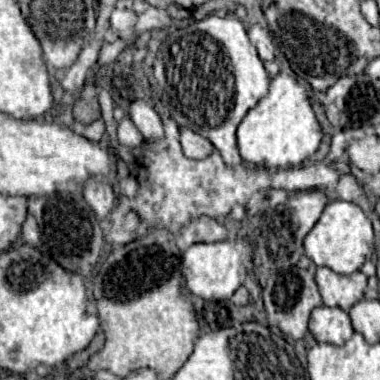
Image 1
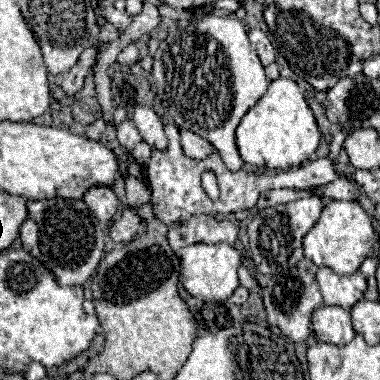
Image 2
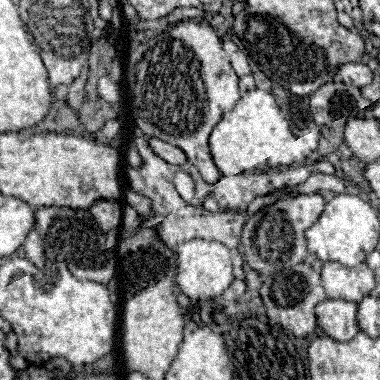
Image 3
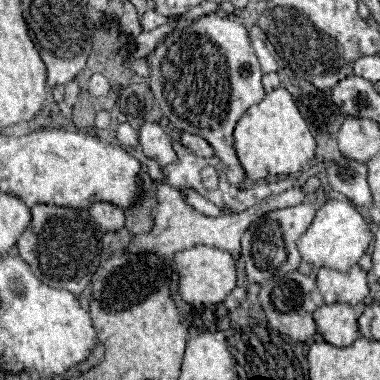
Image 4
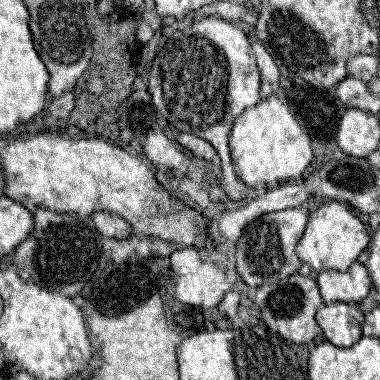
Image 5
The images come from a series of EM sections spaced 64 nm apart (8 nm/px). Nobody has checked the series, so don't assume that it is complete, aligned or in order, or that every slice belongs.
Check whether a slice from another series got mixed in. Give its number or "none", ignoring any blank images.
none

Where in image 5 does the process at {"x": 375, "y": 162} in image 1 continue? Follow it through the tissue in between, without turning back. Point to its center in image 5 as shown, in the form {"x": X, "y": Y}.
{"x": 359, "y": 134}

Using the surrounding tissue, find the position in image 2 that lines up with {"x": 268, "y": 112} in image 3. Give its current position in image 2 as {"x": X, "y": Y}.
{"x": 290, "y": 105}

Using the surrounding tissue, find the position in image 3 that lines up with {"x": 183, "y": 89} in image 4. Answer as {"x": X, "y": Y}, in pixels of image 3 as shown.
{"x": 154, "y": 96}

